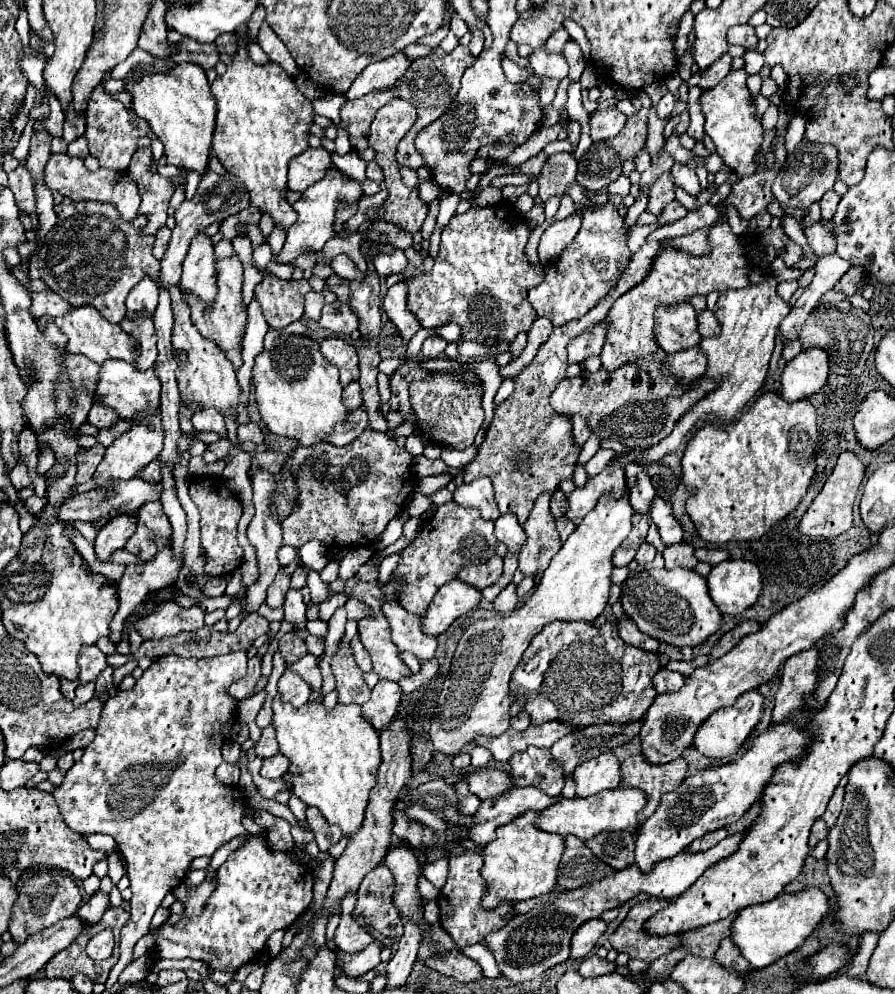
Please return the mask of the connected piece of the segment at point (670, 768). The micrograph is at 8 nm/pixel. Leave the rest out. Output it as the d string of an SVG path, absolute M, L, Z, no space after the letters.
M634 755L628 757L620 771L622 771L622 783L620 787L636 787L642 789L648 797L648 803L644 805L644 809L638 813L638 821L646 821L658 807L660 797L664 793L670 793L674 789L680 787L682 779L686 777L686 761L678 759L672 761L668 765L648 765L644 761L644 755Z

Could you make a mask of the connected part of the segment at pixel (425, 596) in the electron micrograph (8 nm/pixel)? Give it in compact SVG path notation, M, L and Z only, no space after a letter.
M454 501L440 505L432 517L422 523L418 537L402 551L402 557L392 573L394 579L404 581L404 589L398 603L416 615L424 615L424 609L432 603L434 593L448 581L456 579L466 565L478 565L494 555L494 523L484 521L478 509L464 509Z

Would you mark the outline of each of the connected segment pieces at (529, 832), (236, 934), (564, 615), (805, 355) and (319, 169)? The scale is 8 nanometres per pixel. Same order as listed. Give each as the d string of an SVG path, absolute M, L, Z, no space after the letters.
M534 811L522 813L506 825L496 829L496 839L486 843L484 847L484 867L482 877L486 881L486 893L480 901L482 909L496 909L500 903L518 903L528 901L540 895L546 895L554 889L558 877L558 863L564 851L564 837L540 833L540 829L532 827Z
M250 837L246 845L238 851L230 853L226 863L218 869L218 885L214 893L204 903L202 915L192 917L186 921L182 929L176 925L164 923L160 927L150 929L156 935L154 951L160 959L198 959L204 961L210 969L240 969L244 963L252 961L256 955L262 953L268 937L276 929L288 929L312 903L312 881L314 871L306 863L292 863L284 851L272 851L266 839Z
M628 493L622 499L614 499L612 495L600 497L596 507L582 519L582 523L576 527L576 531L566 539L562 549L554 555L550 565L544 571L544 577L538 585L538 589L530 595L530 599L512 611L512 615L496 615L490 619L478 619L474 621L460 637L456 653L452 657L452 667L448 671L448 677L444 681L444 689L440 695L440 707L434 713L432 727L430 727L430 739L438 751L444 755L456 755L464 745L472 741L476 735L500 735L510 727L510 675L518 667L522 653L528 649L530 641L542 631L544 625L552 621L594 621L598 615L602 615L606 601L608 601L608 589L610 589L610 573L612 573L612 553L620 547L624 537L630 533L632 527L632 509L628 501Z
M820 347L800 351L782 369L782 397L788 403L814 395L828 379L828 355Z
M320 147L320 149L306 149L304 153L300 153L298 157L294 157L290 161L290 169L288 169L288 189L290 191L298 191L304 193L310 185L322 181L328 163L332 155Z

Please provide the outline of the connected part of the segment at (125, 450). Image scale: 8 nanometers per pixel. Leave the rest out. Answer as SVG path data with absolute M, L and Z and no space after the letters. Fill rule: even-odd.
M150 413L142 415L140 417L142 423L136 423L132 425L132 429L124 435L120 435L108 449L106 449L106 457L102 459L102 463L98 465L96 473L94 473L94 479L96 479L96 485L94 489L106 489L106 487L112 487L116 481L120 479L132 479L138 475L140 469L144 469L148 463L152 463L154 459L160 457L160 451L162 451L162 439L164 439L164 433L162 433L162 427L160 427L160 413L156 413L156 417L152 417ZM152 421L154 423L154 431L150 431L146 427L146 423Z

